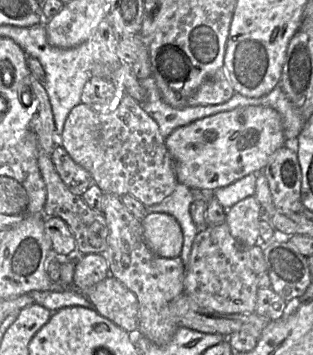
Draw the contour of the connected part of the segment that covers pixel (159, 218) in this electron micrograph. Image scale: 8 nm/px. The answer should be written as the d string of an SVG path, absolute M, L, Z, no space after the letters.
M164 212L146 213L139 219L143 238L149 249L164 258L181 254L183 233L178 221Z

